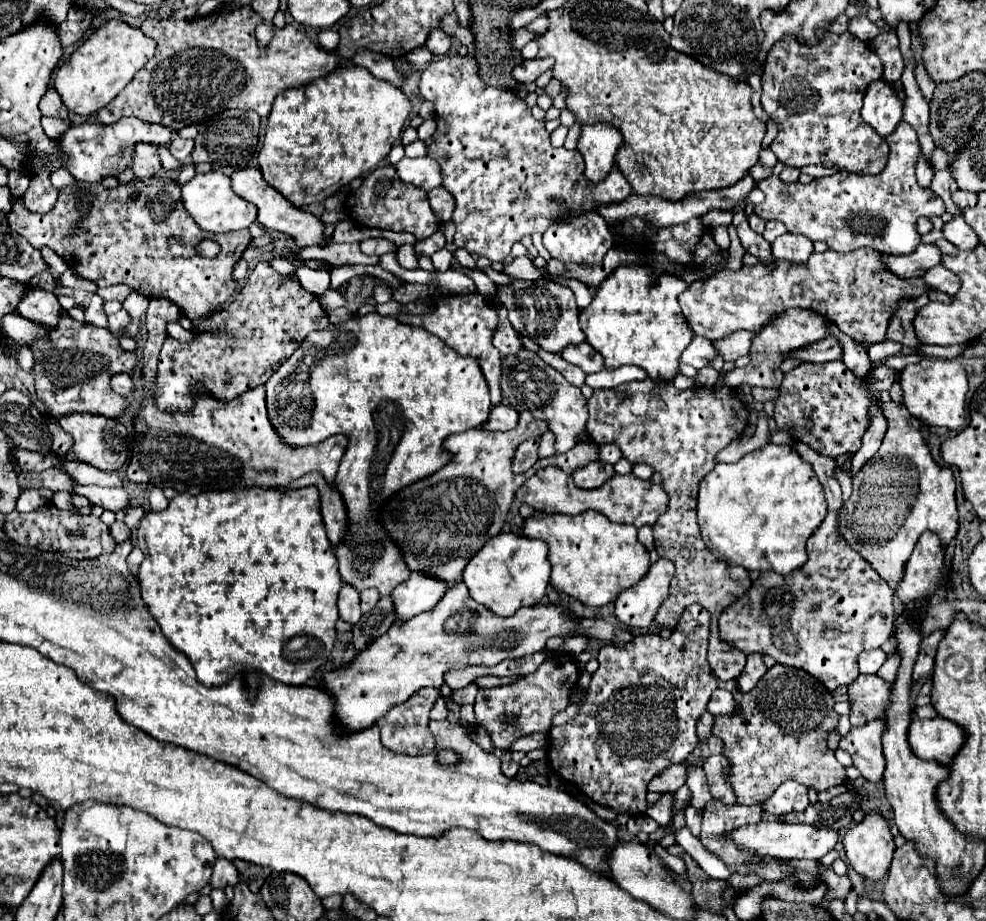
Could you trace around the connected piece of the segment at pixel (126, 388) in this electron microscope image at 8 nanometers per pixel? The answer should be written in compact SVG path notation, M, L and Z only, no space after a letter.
M121 373L121 375L115 375L115 379L111 379L111 387L115 393L119 395L133 395L137 389L133 385L133 379L127 375L127 373Z

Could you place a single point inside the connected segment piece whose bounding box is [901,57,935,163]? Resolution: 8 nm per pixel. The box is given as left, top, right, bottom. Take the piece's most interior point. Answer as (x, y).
(916, 107)

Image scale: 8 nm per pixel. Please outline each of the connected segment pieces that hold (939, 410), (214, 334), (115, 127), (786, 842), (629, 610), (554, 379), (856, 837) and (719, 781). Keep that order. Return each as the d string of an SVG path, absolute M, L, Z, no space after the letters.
M925 357L917 365L907 365L901 375L899 383L903 389L903 405L907 411L925 425L959 429L965 425L965 397L967 397L967 373L959 365L959 361L951 359L933 359Z
M259 261L243 291L221 311L195 325L193 341L181 343L173 337L165 339L155 377L155 403L167 413L191 411L197 383L203 385L199 393L215 395L215 399L227 403L253 387L265 385L275 373L275 367L279 367L311 331L323 331L329 325L319 297L305 291L297 275L279 275L269 261Z
M127 117L119 119L111 125L71 125L59 139L59 151L67 155L67 169L77 181L87 183L101 183L105 177L117 177L131 165L133 147L137 143L151 143L151 145L169 145L173 133L163 125L143 123L141 119Z
M757 823L757 825L747 825L739 827L731 833L733 841L745 849L745 851L755 851L759 855L771 855L779 859L815 859L819 861L827 851L831 851L837 841L839 833L833 829L821 829L815 825L789 825L789 823Z
M659 557L651 563L647 575L627 591L619 593L615 599L615 615L621 623L631 629L647 629L659 605L669 597L669 583L673 579L675 565L669 559Z
M521 349L519 355L503 357L501 387L511 407L515 407L517 411L529 411L531 415L549 425L549 429L555 435L557 453L567 453L585 433L589 415L587 415L587 401L581 395L581 389L567 383L567 379L559 371L549 367L533 351Z
M879 813L867 815L859 825L851 827L843 839L843 847L851 867L873 883L885 877L895 853L889 823Z
M711 755L711 757L707 757L703 771L707 775L707 785L709 785L713 799L733 805L735 791L729 785L729 759L723 755Z

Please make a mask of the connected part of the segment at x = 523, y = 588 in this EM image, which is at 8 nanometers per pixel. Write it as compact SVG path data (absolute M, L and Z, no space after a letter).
M499 533L489 539L479 553L473 555L463 571L463 583L469 595L501 617L513 615L519 607L541 603L549 585L551 565L547 561L547 545L541 539L529 539L515 533Z

